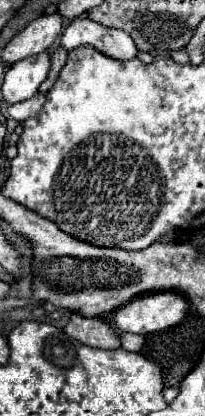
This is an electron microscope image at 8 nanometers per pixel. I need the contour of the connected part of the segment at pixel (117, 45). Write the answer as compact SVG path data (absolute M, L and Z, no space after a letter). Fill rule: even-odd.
M89 18L73 20L61 34L61 46L65 50L73 50L81 44L91 44L93 48L115 60L137 58L137 48L129 34L125 34L123 30L103 28Z

